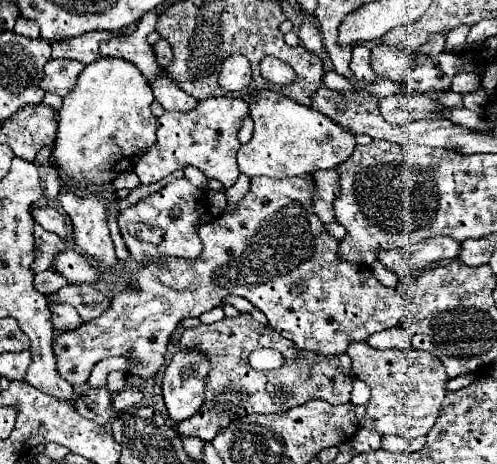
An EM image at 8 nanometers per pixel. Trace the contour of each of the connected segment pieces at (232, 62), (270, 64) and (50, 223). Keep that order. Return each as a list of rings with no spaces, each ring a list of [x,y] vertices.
[[[231,54],[223,60],[219,72],[219,86],[223,90],[243,90],[251,84],[251,64],[241,54]]]
[[[265,56],[261,62],[261,76],[277,86],[289,86],[297,80],[295,70],[291,70],[289,64],[285,64],[283,60],[277,60],[275,56]]]
[[[51,206],[37,208],[37,210],[33,210],[33,220],[39,222],[45,230],[55,232],[61,238],[65,238],[67,232],[69,232],[69,226],[65,222],[65,216],[57,208],[51,208]]]

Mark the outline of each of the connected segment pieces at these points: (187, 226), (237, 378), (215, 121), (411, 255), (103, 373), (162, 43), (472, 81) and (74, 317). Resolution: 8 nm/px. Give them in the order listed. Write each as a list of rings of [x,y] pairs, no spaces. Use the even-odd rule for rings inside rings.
[[[179,178],[171,184],[167,184],[163,190],[143,198],[139,204],[133,204],[131,208],[123,210],[119,214],[119,228],[123,234],[123,240],[131,252],[131,256],[145,264],[153,256],[181,256],[181,258],[197,258],[201,254],[201,240],[197,236],[197,224],[203,214],[209,212],[205,190],[195,188],[187,178]],[[129,222],[145,222],[149,226],[159,226],[165,230],[165,242],[161,246],[153,246],[143,240],[127,240],[127,224]]]
[[[243,312],[235,318],[223,318],[215,324],[201,324],[197,328],[187,328],[179,340],[181,348],[197,348],[211,356],[213,370],[207,378],[205,386],[205,404],[203,408],[175,426],[179,434],[199,436],[209,442],[215,434],[231,424],[233,420],[247,414],[271,414],[281,412],[299,404],[305,404],[313,398],[327,400],[331,404],[347,404],[351,400],[353,388],[353,370],[347,354],[323,356],[315,352],[303,352],[295,346],[295,342],[279,336],[269,324],[263,326],[253,320],[251,314]],[[257,348],[273,348],[279,350],[285,358],[285,364],[279,370],[253,370],[249,364],[249,354]]]
[[[207,98],[199,100],[189,112],[165,112],[161,118],[157,118],[157,142],[135,166],[141,184],[153,184],[191,164],[197,166],[205,176],[219,180],[225,188],[233,186],[241,174],[235,160],[235,148],[241,146],[237,134],[247,116],[249,104],[239,98]]]
[[[427,238],[413,246],[397,248],[397,250],[379,250],[379,260],[403,278],[415,270],[425,270],[437,260],[453,260],[461,252],[461,242],[453,238]]]
[[[123,356],[103,359],[95,365],[87,383],[94,388],[104,386],[110,372],[127,372],[127,368],[129,360]]]
[[[161,38],[153,48],[155,48],[155,54],[159,56],[163,66],[169,66],[173,62],[173,48],[171,48],[171,44],[165,38]]]
[[[457,72],[455,78],[453,78],[453,84],[451,84],[451,90],[453,92],[471,92],[475,88],[479,88],[481,80],[477,74],[469,74],[469,72]]]
[[[55,302],[49,306],[51,310],[51,322],[53,322],[53,328],[59,330],[59,332],[69,332],[69,330],[75,330],[81,326],[81,318],[77,314],[77,310],[71,306],[71,304],[65,304],[65,302]]]

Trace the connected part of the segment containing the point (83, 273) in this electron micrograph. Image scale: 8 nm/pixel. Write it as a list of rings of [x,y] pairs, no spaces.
[[[66,248],[55,258],[51,267],[57,272],[61,272],[71,284],[95,284],[101,280],[101,270],[99,266],[92,265],[89,258]]]

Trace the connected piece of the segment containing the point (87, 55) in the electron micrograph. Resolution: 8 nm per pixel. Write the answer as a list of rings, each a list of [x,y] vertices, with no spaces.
[[[87,32],[77,38],[67,38],[51,44],[51,58],[67,58],[77,60],[81,64],[91,64],[99,58],[99,42],[107,40],[107,36],[115,36],[111,32]]]

